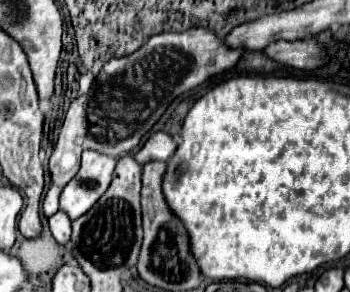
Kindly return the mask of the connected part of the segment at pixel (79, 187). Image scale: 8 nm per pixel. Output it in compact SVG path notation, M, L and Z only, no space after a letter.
M84 150L78 174L64 186L60 194L60 210L66 212L70 220L86 214L110 186L114 166L116 158L94 150Z

